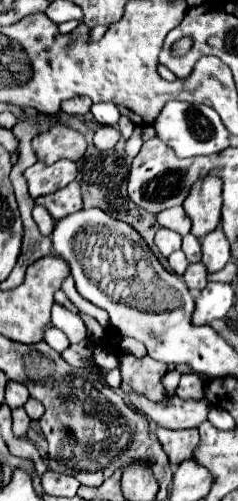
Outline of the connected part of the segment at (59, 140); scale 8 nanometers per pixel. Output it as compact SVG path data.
M53 125L47 133L33 139L33 151L41 161L47 165L59 161L59 159L71 159L77 161L83 157L87 149L87 143L79 131L67 125Z

